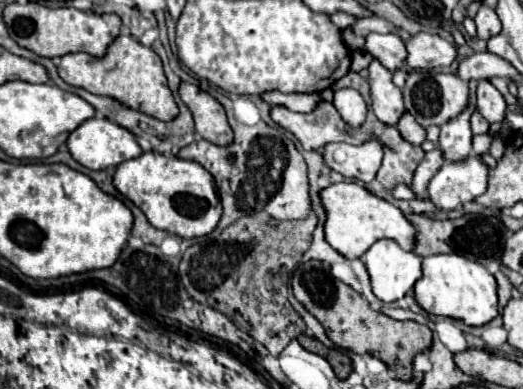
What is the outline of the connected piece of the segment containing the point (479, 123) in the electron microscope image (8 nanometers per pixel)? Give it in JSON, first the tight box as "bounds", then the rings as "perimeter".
{"bounds":[471,109,489,133],"perimeter":[[[477,109],[471,117],[471,129],[473,129],[473,133],[487,133],[489,131],[489,121],[483,119],[483,115]]]}

